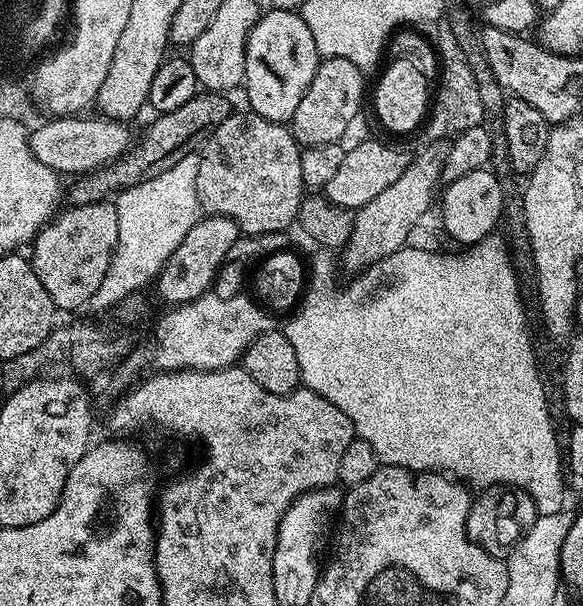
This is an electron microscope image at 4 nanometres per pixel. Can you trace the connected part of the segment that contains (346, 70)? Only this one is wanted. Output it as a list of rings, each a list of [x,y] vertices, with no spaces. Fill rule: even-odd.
[[[344,57],[320,60],[313,83],[309,83],[309,91],[301,95],[301,103],[297,103],[297,111],[289,122],[290,131],[300,147],[341,141],[348,124],[363,109],[363,76],[364,70],[350,65]]]

